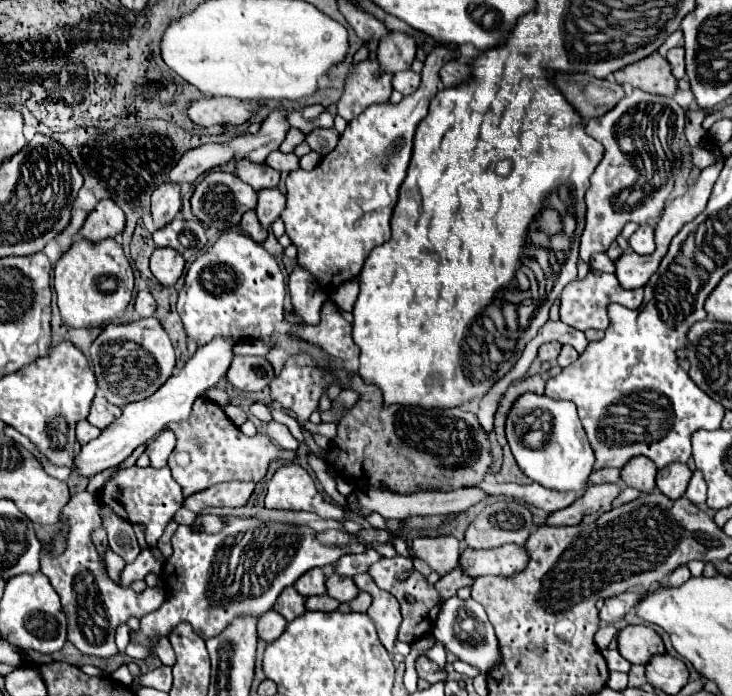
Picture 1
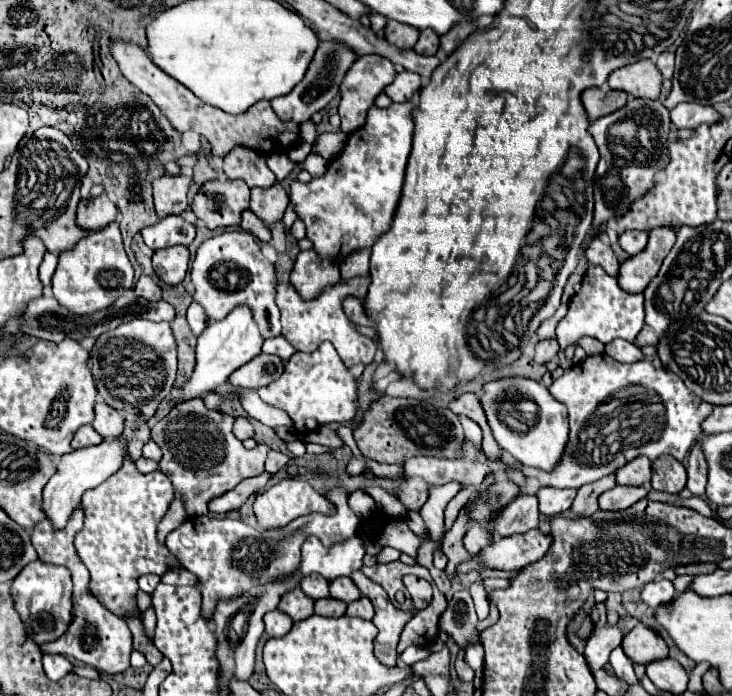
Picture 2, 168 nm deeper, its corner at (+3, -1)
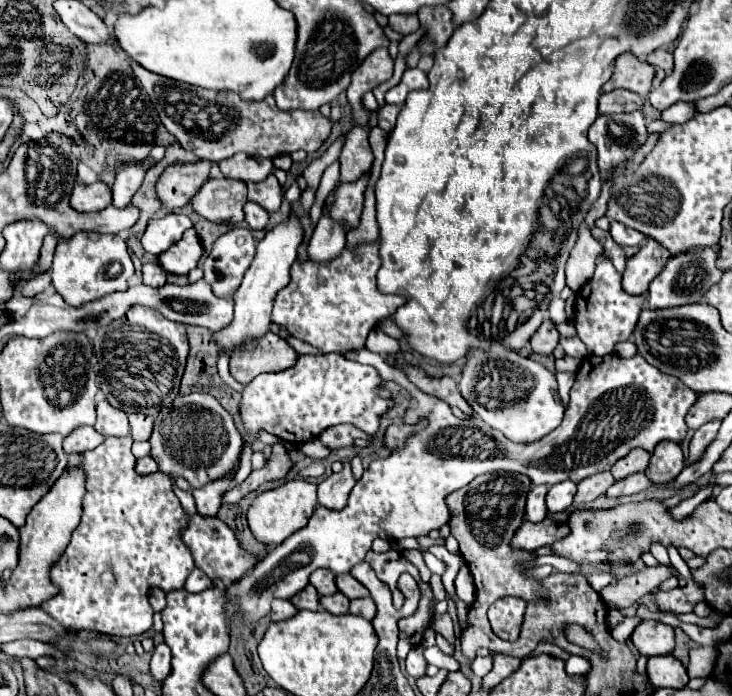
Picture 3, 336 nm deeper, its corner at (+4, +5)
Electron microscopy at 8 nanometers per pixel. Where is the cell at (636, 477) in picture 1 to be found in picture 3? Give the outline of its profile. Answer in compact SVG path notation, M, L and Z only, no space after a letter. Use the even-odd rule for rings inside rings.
M633 449L629 451L629 455L625 455L623 459L619 459L613 467L611 467L611 473L615 479L621 479L621 477L629 477L633 473L639 473L639 471L645 471L647 469L647 463L649 463L649 453L641 451L641 449Z

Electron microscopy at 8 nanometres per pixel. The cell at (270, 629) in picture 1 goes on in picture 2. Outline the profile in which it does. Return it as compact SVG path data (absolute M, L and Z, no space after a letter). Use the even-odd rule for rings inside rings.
M278 609L266 613L266 615L264 615L264 623L266 623L266 633L268 633L268 637L282 637L282 635L288 633L290 627L294 625L294 621L292 621L286 613L282 613L282 611L278 611Z

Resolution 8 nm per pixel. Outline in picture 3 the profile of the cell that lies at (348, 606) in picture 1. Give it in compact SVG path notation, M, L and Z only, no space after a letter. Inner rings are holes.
M371 597L353 599L353 601L351 601L351 609L349 609L349 613L353 613L353 615L361 615L361 617L365 617L367 621L371 621L371 619L375 617L375 603L373 603Z

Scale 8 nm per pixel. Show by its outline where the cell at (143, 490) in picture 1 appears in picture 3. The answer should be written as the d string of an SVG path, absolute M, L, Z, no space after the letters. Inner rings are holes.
M107 437L97 449L69 455L69 465L81 463L87 473L83 515L67 549L61 553L59 561L53 563L53 569L49 569L51 581L57 585L59 593L39 605L39 609L57 619L63 627L75 631L99 631L115 637L141 635L153 627L153 609L147 601L147 587L155 585L163 591L181 589L195 567L189 549L179 539L179 531L187 525L189 517L173 493L173 477L161 471L153 475L139 475L135 471L131 443L131 437Z

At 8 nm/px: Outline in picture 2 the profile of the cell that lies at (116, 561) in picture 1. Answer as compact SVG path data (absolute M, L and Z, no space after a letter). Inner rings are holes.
M132 617L132 619L128 619L128 625L130 625L132 637L134 637L134 649L140 651L150 665L156 665L156 661L162 659L162 653L158 653L156 647L154 647L154 643L146 637L142 621L138 617Z

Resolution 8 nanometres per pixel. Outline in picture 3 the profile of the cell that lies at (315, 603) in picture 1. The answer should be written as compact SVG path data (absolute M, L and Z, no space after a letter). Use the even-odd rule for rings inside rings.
M335 593L335 595L327 595L319 599L321 607L333 615L343 615L349 611L349 599L343 593Z

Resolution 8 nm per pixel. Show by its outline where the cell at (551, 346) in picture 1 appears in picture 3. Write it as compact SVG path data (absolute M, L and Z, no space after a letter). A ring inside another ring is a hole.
M545 319L537 329L537 333L531 337L531 349L539 355L551 355L557 343L559 343L559 331L549 319Z

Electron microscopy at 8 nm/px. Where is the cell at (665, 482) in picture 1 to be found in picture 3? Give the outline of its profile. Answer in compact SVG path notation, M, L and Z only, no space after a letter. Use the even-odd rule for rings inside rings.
M663 441L655 447L651 461L645 469L645 475L649 477L651 483L655 485L665 485L671 483L685 467L685 459L681 453L681 447L673 441Z

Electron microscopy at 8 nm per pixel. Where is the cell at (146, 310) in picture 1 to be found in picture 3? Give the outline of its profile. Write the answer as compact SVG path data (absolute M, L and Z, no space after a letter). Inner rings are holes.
M145 263L143 265L143 283L145 285L161 287L161 285L165 285L165 279L167 279L167 275L165 275L161 265L157 265L157 263Z

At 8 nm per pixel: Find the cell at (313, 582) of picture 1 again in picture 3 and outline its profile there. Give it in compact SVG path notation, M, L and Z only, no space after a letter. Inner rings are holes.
M317 569L309 577L309 583L317 589L319 595L333 595L337 591L335 587L335 575L329 569Z

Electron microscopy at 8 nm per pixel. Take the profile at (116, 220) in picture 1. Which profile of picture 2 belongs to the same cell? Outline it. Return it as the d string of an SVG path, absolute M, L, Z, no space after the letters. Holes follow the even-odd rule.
M102 193L78 203L78 225L86 231L100 231L118 215L116 205Z

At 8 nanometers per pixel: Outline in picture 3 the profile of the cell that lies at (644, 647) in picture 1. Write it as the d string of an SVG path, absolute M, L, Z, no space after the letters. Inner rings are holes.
M653 619L641 621L631 635L631 643L639 651L639 655L645 655L645 657L667 655L675 647L673 627L661 621L653 621Z

